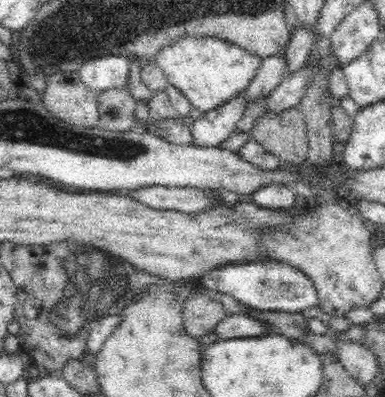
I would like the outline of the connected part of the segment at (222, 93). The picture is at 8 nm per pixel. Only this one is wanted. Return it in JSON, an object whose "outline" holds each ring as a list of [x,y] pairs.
{"outline":[[[214,37],[179,38],[173,45],[163,47],[155,55],[154,64],[163,70],[168,83],[174,85],[203,114],[241,93],[261,67],[261,58],[251,55],[242,47]]]}

